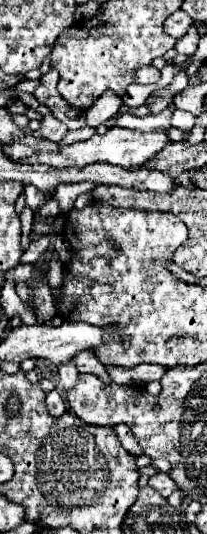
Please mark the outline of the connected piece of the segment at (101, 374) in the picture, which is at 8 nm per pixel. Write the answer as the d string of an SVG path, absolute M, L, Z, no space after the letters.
M82 350L80 354L74 356L74 362L78 366L78 372L86 372L86 374L96 374L104 384L112 384L112 378L108 376L106 368L98 362L98 358L94 358L92 350Z

